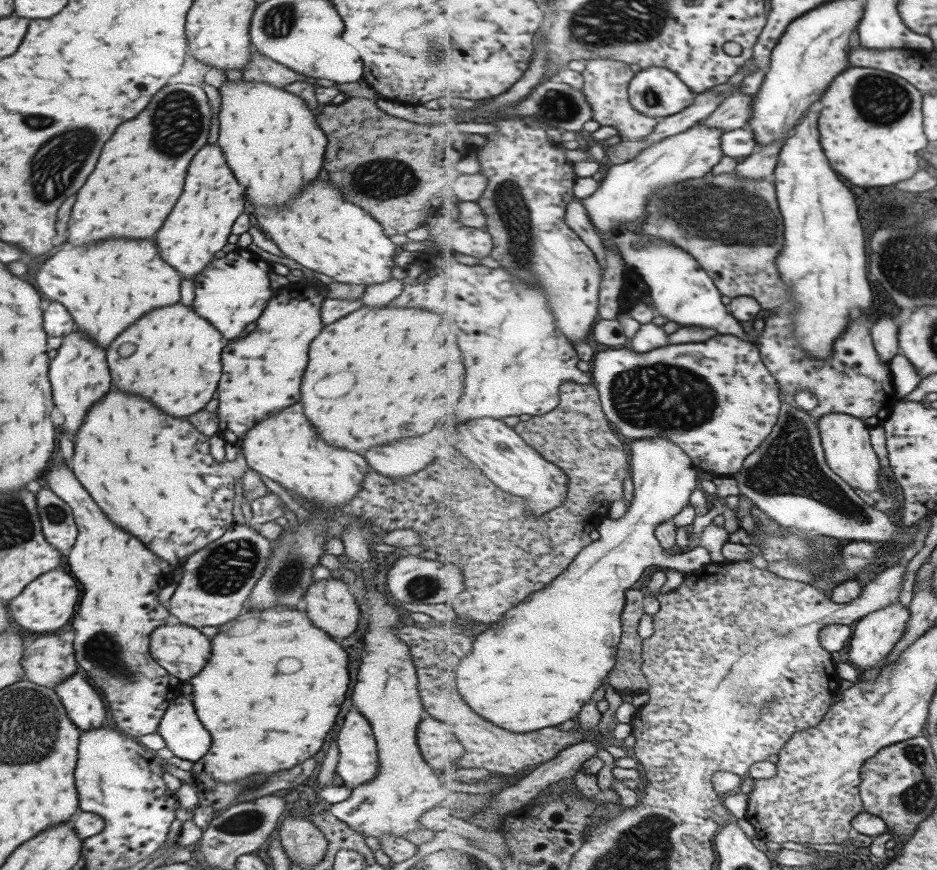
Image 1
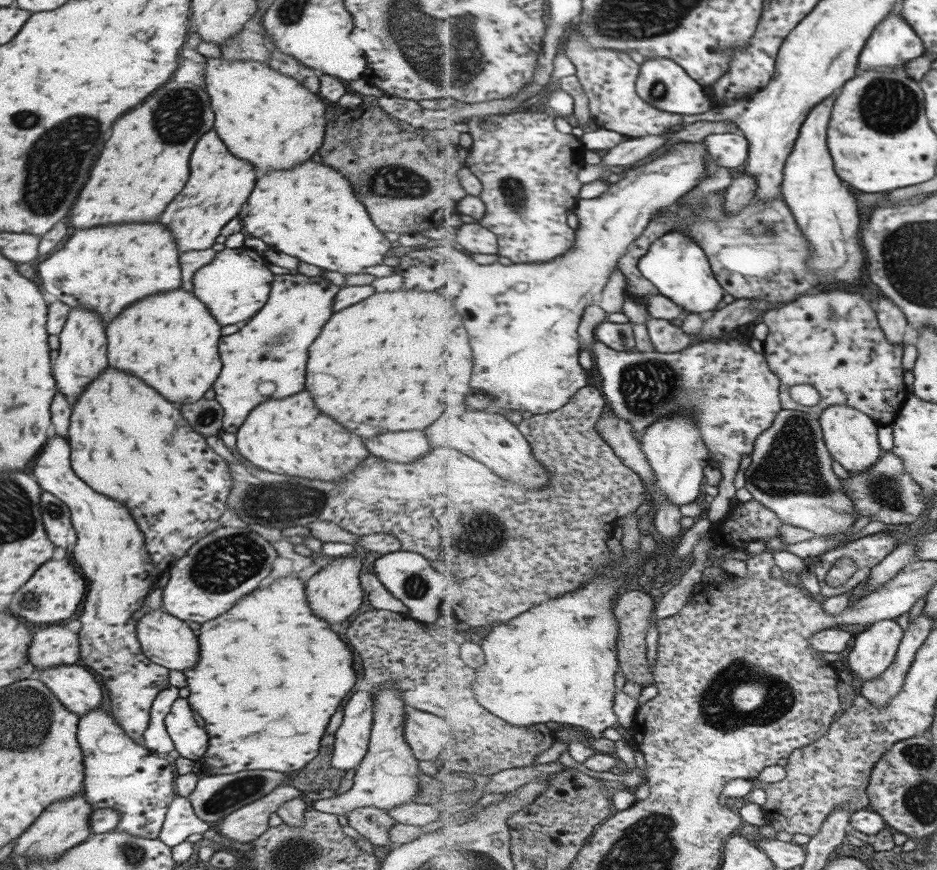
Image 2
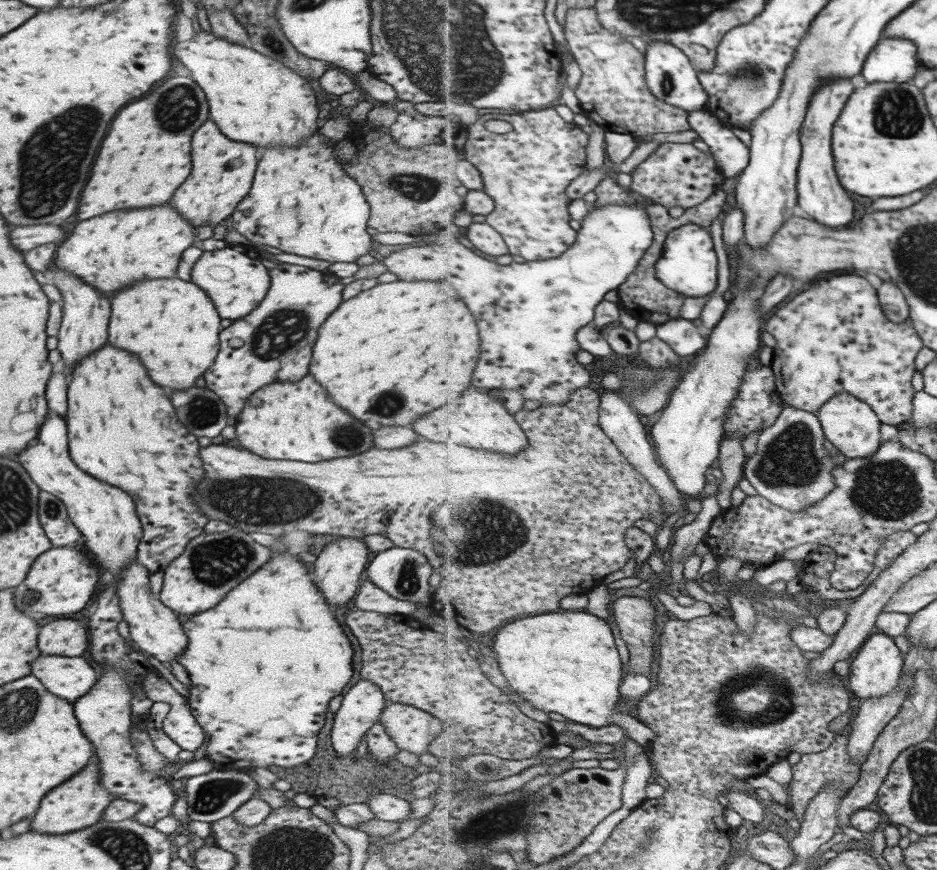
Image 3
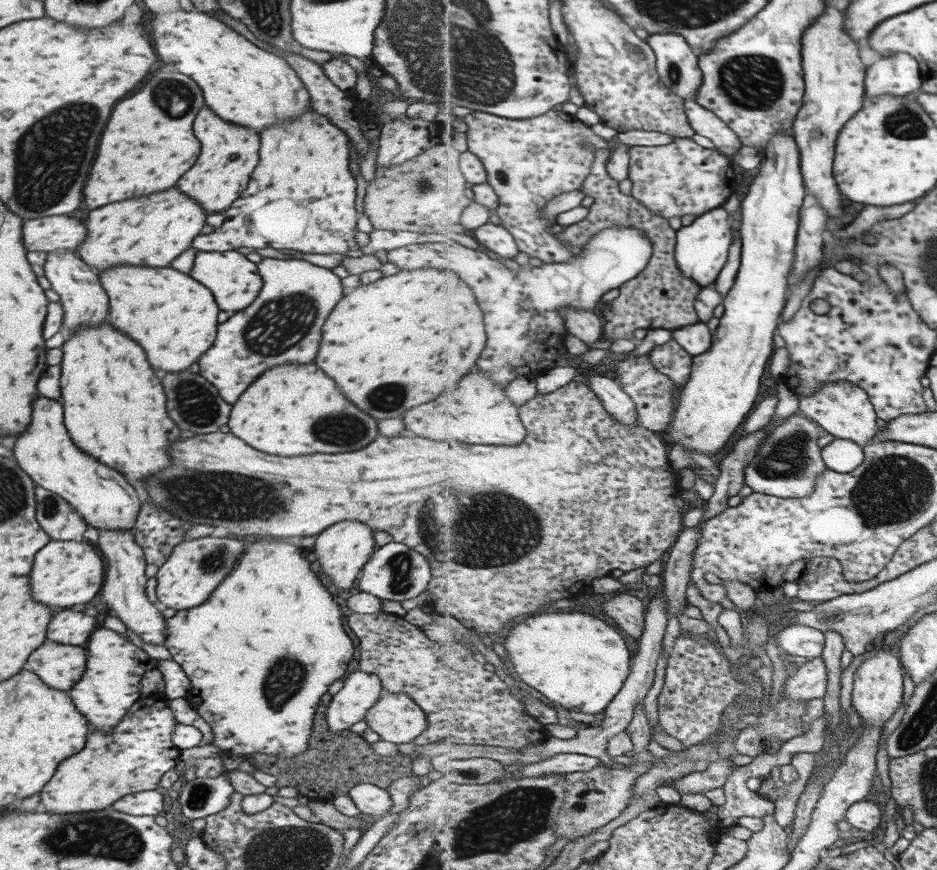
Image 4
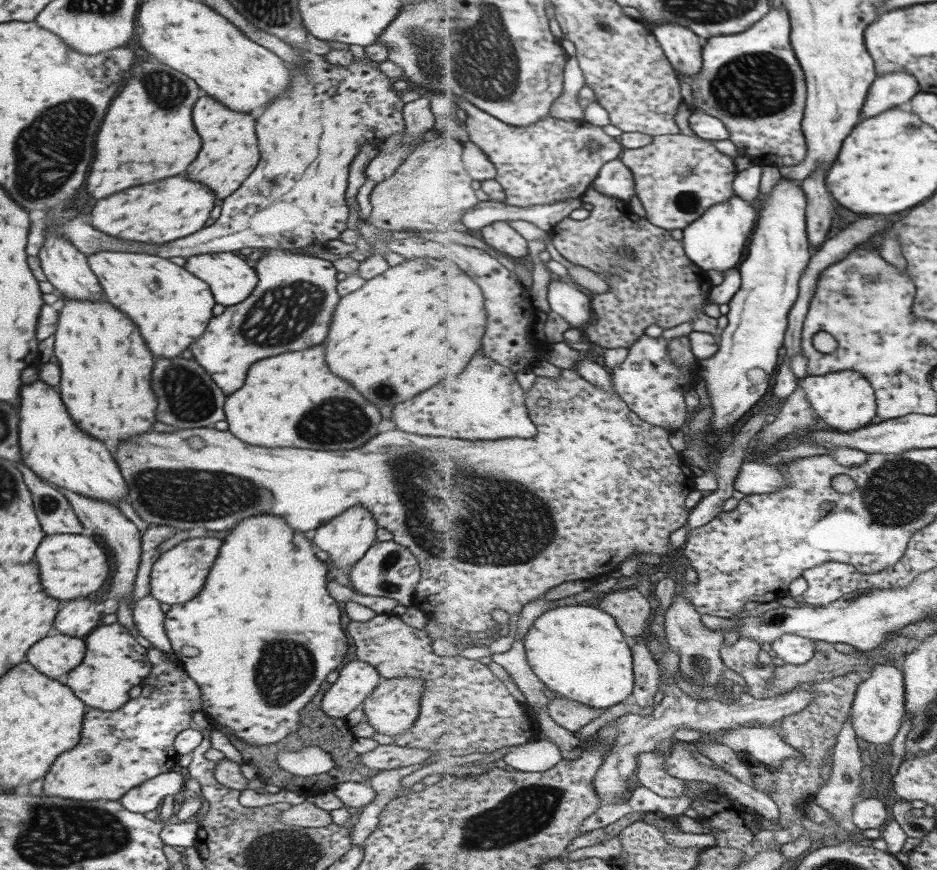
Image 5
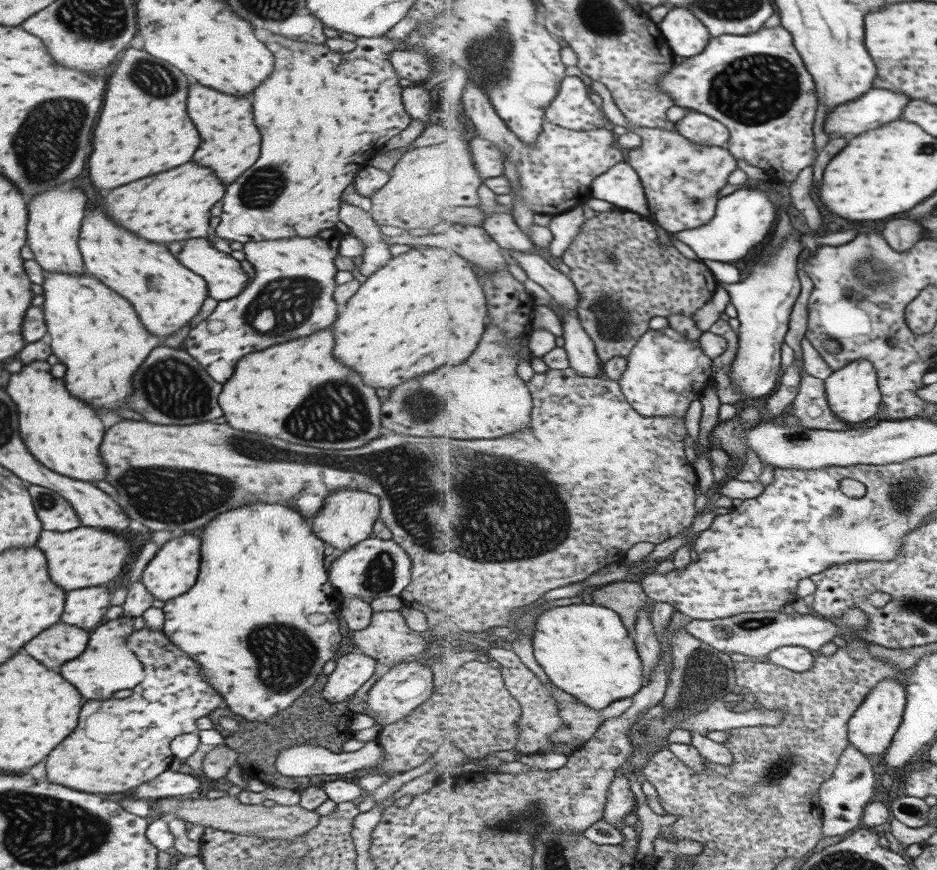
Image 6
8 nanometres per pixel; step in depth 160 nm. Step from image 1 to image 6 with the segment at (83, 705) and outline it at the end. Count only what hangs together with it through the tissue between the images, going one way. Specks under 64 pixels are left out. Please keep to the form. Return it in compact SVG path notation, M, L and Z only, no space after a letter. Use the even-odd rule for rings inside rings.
M59 622L47 630L41 630L41 634L31 638L23 650L49 670L57 672L63 662L78 657L83 652L88 636L85 629Z

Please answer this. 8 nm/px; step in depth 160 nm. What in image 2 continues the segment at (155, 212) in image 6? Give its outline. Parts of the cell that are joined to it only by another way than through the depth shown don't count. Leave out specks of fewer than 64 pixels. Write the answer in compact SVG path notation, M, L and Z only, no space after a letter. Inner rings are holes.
M153 222L153 224L109 224L105 226L93 226L85 230L75 230L66 239L63 247L47 255L47 258L37 265L37 276L41 280L41 288L55 296L55 300L68 307L77 304L95 311L101 316L102 321L109 322L119 314L127 304L157 292L167 292L179 288L179 266L177 266L177 247L170 230L165 226Z

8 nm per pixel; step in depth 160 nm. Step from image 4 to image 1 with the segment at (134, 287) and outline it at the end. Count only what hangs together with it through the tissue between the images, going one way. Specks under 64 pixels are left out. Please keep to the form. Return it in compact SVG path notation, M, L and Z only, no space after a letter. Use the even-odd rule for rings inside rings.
M173 304L155 308L127 326L127 330L123 330L123 334L119 334L115 342L111 341L107 346L105 360L113 388L129 394L139 394L159 406L159 410L165 414L183 418L203 410L211 400L221 376L221 348L223 338L209 322L199 318L189 306ZM123 344L133 346L131 354L119 354Z

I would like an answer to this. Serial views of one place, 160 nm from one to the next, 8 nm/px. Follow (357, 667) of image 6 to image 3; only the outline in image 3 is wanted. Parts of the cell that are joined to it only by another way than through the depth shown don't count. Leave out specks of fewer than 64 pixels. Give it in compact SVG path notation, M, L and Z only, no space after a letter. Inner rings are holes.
M361 678L343 694L330 730L330 741L337 756L355 752L361 736L376 723L384 705L379 687Z

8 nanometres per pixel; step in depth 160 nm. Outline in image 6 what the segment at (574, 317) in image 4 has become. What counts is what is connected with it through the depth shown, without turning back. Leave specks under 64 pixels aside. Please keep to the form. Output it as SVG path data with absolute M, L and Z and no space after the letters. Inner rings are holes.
M506 251L528 275L528 278L545 288L551 296L555 307L575 309L580 301L580 292L570 275L565 275L553 268L545 258L523 251Z

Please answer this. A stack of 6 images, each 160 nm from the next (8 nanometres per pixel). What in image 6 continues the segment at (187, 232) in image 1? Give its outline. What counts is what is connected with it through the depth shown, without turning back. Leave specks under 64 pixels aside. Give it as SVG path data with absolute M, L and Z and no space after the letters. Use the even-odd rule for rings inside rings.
M189 84L187 114L201 138L191 160L199 166L211 168L220 182L233 182L257 160L259 132L253 122L252 104L248 97L223 94L201 84Z

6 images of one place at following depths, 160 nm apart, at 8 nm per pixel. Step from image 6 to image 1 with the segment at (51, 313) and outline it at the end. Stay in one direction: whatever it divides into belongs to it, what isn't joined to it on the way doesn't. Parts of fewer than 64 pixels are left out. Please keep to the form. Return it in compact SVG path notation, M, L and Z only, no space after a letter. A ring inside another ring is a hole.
M109 390L99 402L87 410L83 426L75 432L71 472L89 492L95 504L111 518L117 526L135 535L156 557L172 567L177 567L196 550L219 538L233 523L231 510L235 479L243 477L248 468L242 459L217 462L209 453L208 436L195 430L185 420L167 416L165 412L151 406L141 396Z

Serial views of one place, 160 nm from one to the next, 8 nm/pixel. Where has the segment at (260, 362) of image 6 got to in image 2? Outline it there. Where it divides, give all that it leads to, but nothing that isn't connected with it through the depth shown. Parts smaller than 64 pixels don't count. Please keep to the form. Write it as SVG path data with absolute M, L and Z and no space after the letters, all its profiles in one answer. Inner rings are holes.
M301 390L283 400L267 398L251 410L235 432L237 452L253 466L321 482L339 482L339 476L353 470L355 464L367 458L367 450L355 434L343 430L335 420L319 414L307 390Z

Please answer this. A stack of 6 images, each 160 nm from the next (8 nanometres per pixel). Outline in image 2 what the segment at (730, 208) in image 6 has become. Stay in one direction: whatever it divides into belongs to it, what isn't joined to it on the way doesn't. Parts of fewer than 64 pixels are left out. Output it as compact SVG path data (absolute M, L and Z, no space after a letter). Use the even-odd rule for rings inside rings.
M671 230L651 245L650 252L639 261L641 272L660 290L660 294L671 298L682 306L687 314L699 314L717 310L726 290L718 281L710 258L703 247L689 235Z

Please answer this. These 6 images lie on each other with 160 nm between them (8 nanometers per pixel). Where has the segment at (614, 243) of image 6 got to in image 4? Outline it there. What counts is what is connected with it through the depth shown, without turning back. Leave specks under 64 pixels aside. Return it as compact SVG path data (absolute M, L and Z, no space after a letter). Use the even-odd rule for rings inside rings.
M599 149L592 173L588 175L582 189L587 196L594 199L589 207L589 213L584 220L566 226L558 235L563 242L575 246L573 253L580 254L584 246L590 244L590 240L596 234L612 226L632 226L642 230L644 235L653 243L653 256L651 263L646 266L637 278L633 278L625 285L620 286L619 296L612 301L599 305L597 311L604 321L604 338L619 340L629 338L636 340L635 332L641 329L664 328L669 330L691 326L700 323L700 316L696 309L699 293L702 286L691 277L682 274L678 258L676 257L676 246L678 246L678 230L669 226L668 218L659 216L649 210L638 198L631 193L623 194L619 190L619 181L615 180L609 173L607 162L610 161L612 150Z

